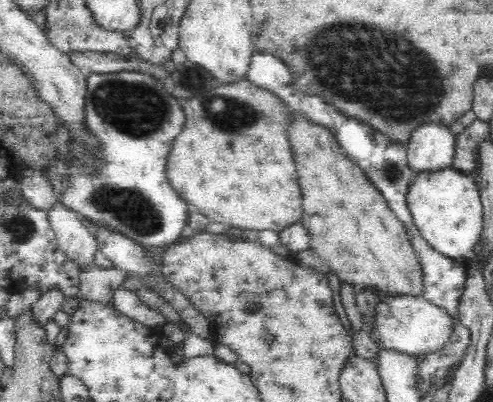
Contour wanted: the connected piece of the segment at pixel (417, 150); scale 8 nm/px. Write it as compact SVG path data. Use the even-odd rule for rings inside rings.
M439 124L422 125L406 145L406 158L415 175L453 167L456 138Z

